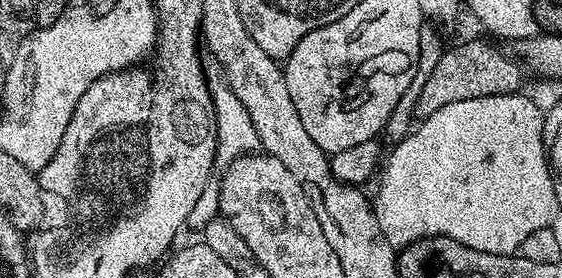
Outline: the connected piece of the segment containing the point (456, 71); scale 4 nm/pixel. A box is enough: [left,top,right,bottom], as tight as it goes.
[414,38,526,119]

